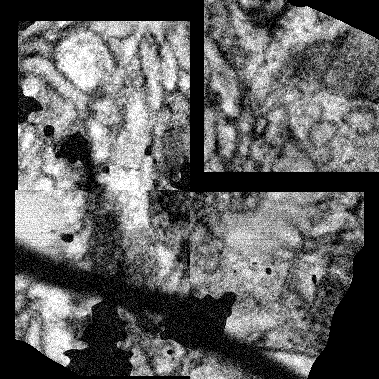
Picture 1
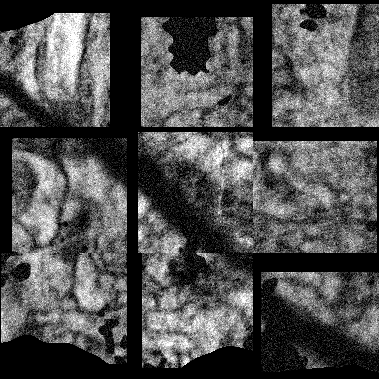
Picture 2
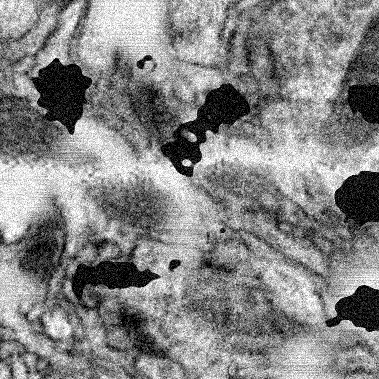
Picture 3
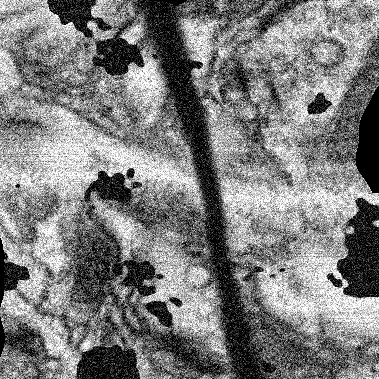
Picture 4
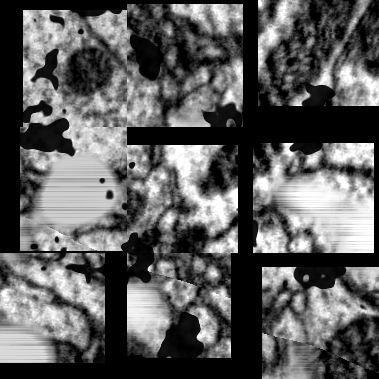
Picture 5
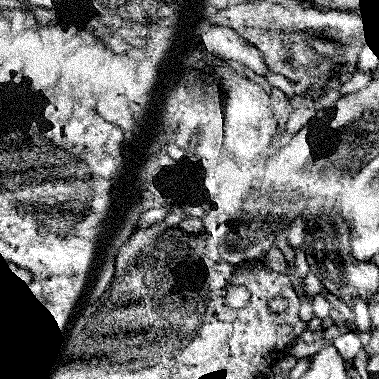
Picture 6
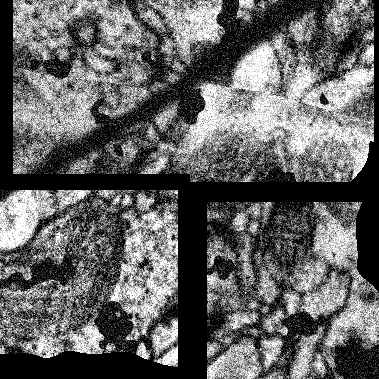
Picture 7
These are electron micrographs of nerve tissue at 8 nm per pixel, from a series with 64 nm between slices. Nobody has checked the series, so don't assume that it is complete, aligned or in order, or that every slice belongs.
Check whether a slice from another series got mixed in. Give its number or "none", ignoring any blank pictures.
5

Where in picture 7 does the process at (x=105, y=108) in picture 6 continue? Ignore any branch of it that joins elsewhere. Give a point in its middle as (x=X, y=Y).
(x=110, y=93)

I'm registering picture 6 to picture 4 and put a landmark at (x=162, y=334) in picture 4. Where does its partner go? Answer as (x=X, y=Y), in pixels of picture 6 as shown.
(x=277, y=346)

